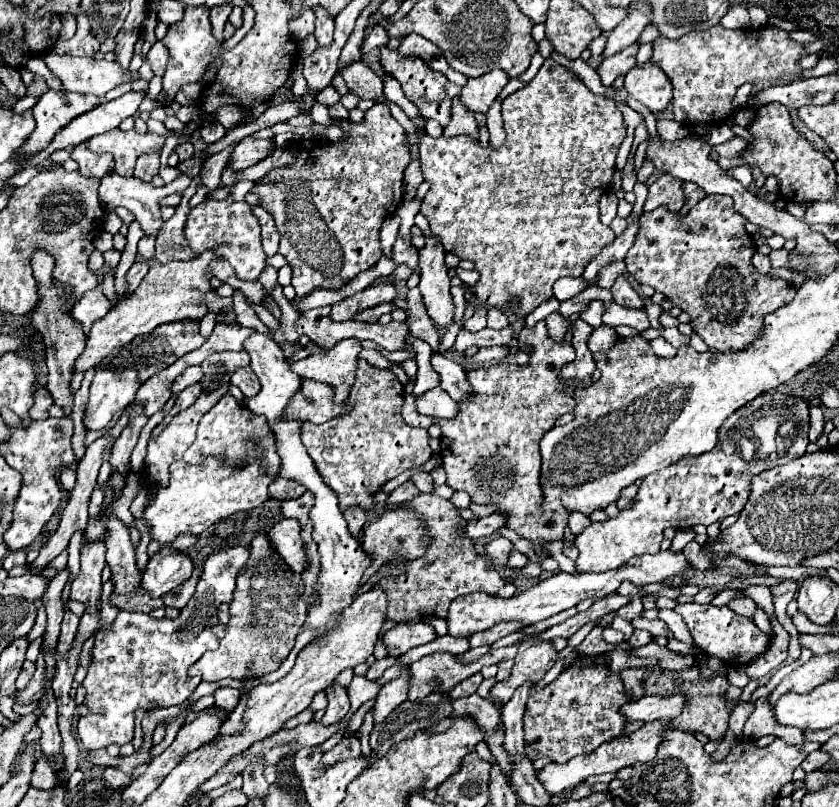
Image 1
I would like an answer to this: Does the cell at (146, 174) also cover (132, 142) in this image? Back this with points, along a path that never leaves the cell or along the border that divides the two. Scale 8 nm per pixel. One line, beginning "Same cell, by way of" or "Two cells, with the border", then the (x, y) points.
Two cells, with the border (133, 176), (136, 161), (142, 153), (148, 152), (149, 150), (153, 149), (160, 151)

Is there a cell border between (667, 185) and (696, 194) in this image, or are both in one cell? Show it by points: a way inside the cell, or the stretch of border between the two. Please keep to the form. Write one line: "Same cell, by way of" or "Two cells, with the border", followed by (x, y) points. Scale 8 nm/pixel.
Two cells, with the border (680, 211), (685, 203), (685, 193), (683, 187), (681, 186), (681, 181)

